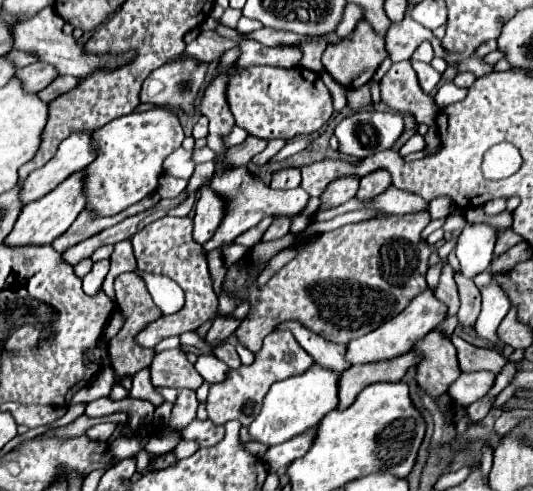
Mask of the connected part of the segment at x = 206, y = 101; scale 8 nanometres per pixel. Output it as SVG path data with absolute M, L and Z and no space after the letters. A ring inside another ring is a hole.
M226 74L218 76L208 90L204 90L202 104L200 104L200 114L208 118L208 148L218 152L218 158L224 154L222 146L222 136L226 136L234 128L234 116L230 114L230 108L226 106Z

